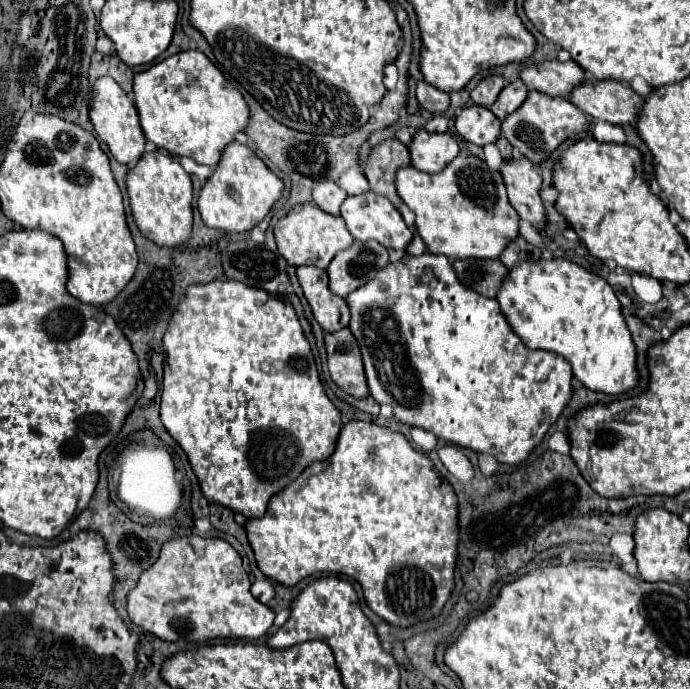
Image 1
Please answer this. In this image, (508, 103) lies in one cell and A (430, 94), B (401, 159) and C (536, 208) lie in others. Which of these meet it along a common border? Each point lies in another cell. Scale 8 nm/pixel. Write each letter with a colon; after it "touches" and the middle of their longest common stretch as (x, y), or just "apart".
A: apart
B: apart
C: apart

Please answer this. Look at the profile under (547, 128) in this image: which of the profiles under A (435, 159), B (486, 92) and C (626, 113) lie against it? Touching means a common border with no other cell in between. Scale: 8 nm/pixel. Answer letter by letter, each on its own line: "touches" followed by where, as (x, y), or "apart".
A: apart
B: apart
C: touches (580, 109)

